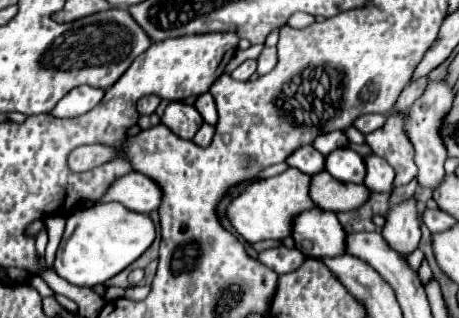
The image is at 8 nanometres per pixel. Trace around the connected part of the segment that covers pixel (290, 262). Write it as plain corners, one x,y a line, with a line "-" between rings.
279,246
279,248
273,248
273,250
259,252
257,260
261,264
265,264
267,268
275,270
277,274
285,274
285,272
297,270
303,264
305,256
301,252
297,252
297,250
289,250
285,246

